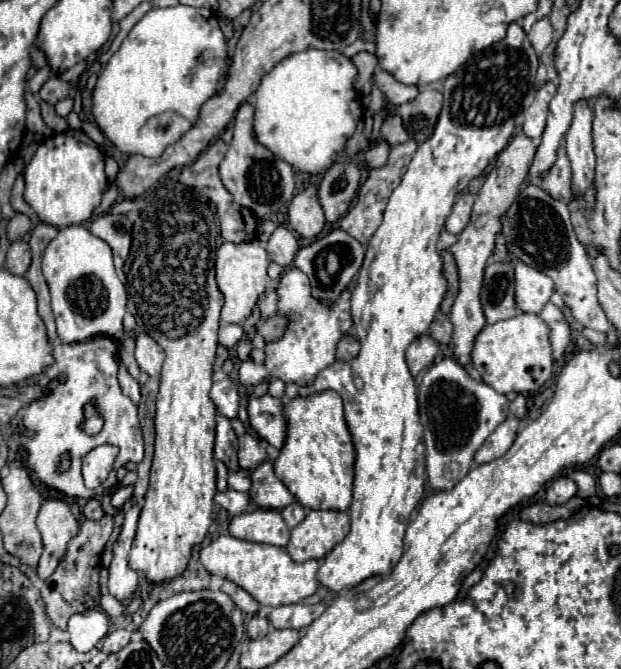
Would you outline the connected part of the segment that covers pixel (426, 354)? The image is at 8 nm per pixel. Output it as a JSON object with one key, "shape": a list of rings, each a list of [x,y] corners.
{"shape":[[[421,335],[409,345],[409,349],[407,349],[407,365],[409,365],[409,371],[411,371],[413,377],[419,371],[433,365],[433,359],[437,355],[437,347],[439,347],[437,341],[431,339],[429,335]]]}

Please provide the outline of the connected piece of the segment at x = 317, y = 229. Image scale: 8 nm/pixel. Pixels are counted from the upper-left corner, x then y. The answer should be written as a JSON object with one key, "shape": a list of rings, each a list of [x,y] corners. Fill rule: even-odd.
{"shape":[[[307,185],[305,191],[293,197],[289,211],[289,225],[295,229],[301,237],[317,237],[325,225],[323,209],[317,201],[317,189]]]}

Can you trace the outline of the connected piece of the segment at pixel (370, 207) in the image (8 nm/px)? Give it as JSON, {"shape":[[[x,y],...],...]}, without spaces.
{"shape":[[[409,139],[409,141],[399,143],[399,145],[393,145],[391,151],[389,151],[389,161],[387,161],[387,165],[381,167],[381,169],[371,169],[371,171],[369,171],[367,181],[361,185],[361,189],[359,189],[359,193],[357,193],[357,203],[349,209],[347,215],[341,217],[341,223],[339,223],[341,229],[343,229],[345,233],[349,233],[351,237],[355,237],[359,243],[367,245],[369,239],[373,237],[373,233],[379,229],[379,225],[381,225],[381,221],[383,221],[383,209],[387,207],[389,195],[397,189],[397,185],[399,185],[399,181],[401,181],[401,177],[403,177],[403,173],[407,171],[407,165],[409,165],[409,161],[411,161],[415,149],[417,149],[417,141],[415,141],[415,139]]]}

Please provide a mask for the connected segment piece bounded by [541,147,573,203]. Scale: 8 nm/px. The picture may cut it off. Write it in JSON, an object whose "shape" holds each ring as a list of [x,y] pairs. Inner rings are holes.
{"shape":[[[565,147],[559,149],[559,157],[555,165],[541,177],[541,187],[555,199],[561,199],[565,203],[571,203],[573,191],[571,191],[571,165],[565,155]]]}

